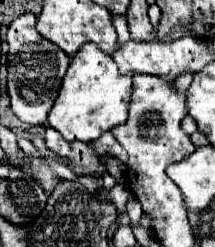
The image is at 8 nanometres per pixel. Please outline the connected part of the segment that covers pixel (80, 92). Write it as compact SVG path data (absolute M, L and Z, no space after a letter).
M86 44L72 56L58 98L48 112L48 126L58 130L66 140L92 142L100 138L102 132L126 122L130 96L132 76L120 74L112 56L104 54L96 44Z

